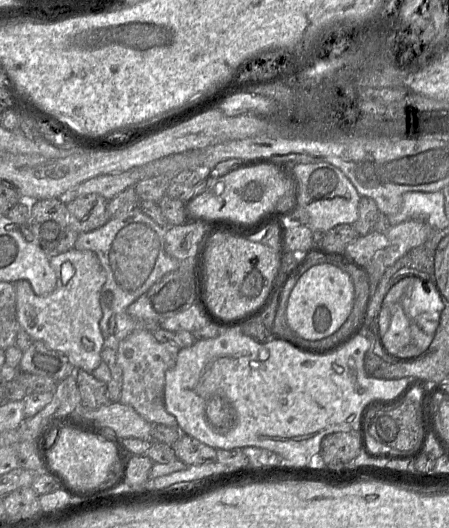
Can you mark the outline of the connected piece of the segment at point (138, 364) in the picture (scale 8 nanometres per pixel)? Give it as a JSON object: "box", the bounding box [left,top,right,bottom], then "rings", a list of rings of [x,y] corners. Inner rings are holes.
{"box":[115,326,181,428],"rings":[[[139,326],[126,338],[115,344],[117,364],[122,369],[122,390],[119,402],[131,406],[151,424],[164,424],[178,428],[176,418],[170,414],[164,403],[165,373],[172,368],[181,348],[172,342],[157,341],[151,330]]]}

